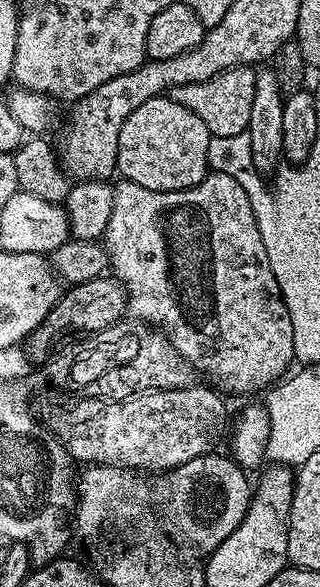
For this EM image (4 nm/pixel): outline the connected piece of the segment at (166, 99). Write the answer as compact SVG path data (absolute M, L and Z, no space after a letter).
M170 95L149 98L123 120L121 138L117 138L118 175L158 192L195 188L209 174L207 155L211 137L205 122Z

